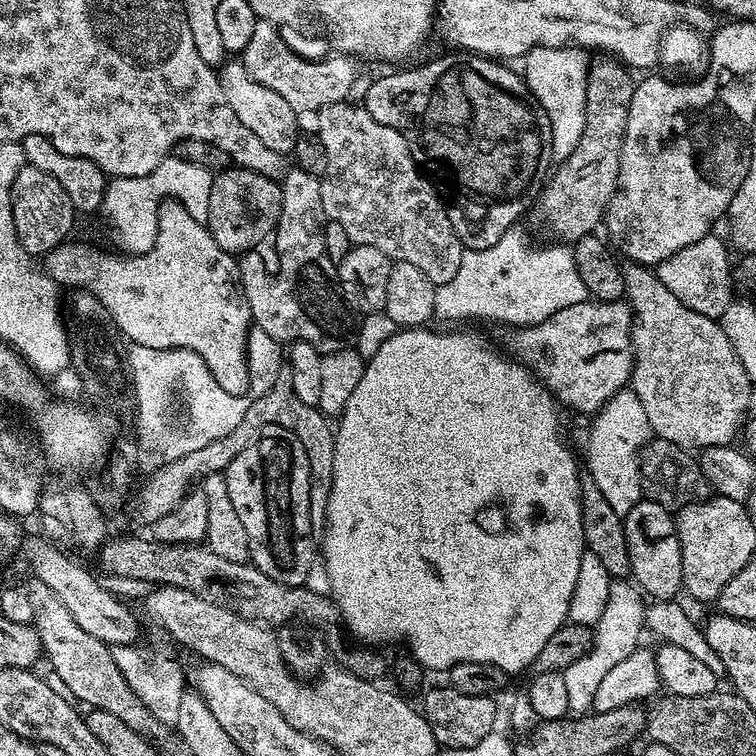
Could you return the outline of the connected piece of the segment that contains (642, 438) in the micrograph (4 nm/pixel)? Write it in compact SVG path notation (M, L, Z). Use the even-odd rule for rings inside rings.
M631 387L614 394L614 398L605 402L591 420L586 472L594 486L602 490L602 498L606 498L608 505L623 518L630 510L634 510L634 506L638 506L640 500L645 499L644 483L640 477L640 459L644 445L653 435L650 420Z

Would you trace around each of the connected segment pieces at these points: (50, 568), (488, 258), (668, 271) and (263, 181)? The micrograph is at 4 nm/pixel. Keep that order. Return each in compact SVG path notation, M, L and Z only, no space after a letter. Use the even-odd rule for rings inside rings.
M47 538L37 539L30 541L29 544L27 541L26 544L28 560L32 563L31 575L46 582L46 586L50 586L54 594L58 594L58 599L64 603L66 610L70 610L74 622L78 622L78 626L82 626L86 634L94 634L94 638L109 646L137 643L141 636L140 624L136 621L135 614L110 589L103 588L96 581L95 574L76 561L75 555L57 547Z
M494 242L489 248L469 248L462 254L462 266L450 282L436 285L434 294L434 317L439 320L474 320L477 317L488 320L502 320L507 326L527 326L546 322L550 314L566 310L578 302L589 299L586 282L574 266L574 254L571 247L564 242L555 242L549 248L536 246L528 252L524 244L500 244Z
M716 234L703 236L698 238L698 242L690 242L690 246L678 250L678 254L670 254L670 258L654 268L657 278L662 280L663 285L682 305L717 321L724 317L734 302L734 260L728 257L729 245L725 244Z
M229 166L215 173L210 186L208 203L208 233L222 246L222 250L233 254L248 254L264 239L271 237L282 210L282 190L277 181L266 178L249 168Z

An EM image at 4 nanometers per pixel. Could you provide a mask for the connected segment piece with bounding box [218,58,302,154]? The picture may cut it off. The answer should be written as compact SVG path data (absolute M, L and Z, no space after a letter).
M232 58L219 69L220 85L226 94L226 103L234 114L238 114L238 122L247 126L270 150L292 154L296 151L296 138L301 135L302 128L298 121L298 113L292 109L286 98L274 94L270 86L262 86L262 82L254 82L239 59Z

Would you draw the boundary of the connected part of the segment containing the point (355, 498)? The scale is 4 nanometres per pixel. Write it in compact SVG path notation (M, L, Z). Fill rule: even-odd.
M432 326L418 328L405 328L383 342L378 352L366 360L362 379L358 386L354 386L354 394L350 394L350 402L346 402L344 411L338 417L335 425L336 445L334 446L334 482L330 486L330 502L328 503L328 518L322 533L322 564L328 571L328 584L332 587L331 599L336 600L341 610L343 627L347 629L357 641L369 646L385 646L395 640L405 640L408 643L407 651L413 660L416 660L425 670L441 668L447 670L458 662L490 662L494 666L502 666L510 674L516 674L523 670L531 669L534 658L538 658L542 646L550 642L554 630L570 620L570 598L574 598L574 586L578 586L578 566L582 566L582 554L586 551L584 543L584 518L580 505L580 489L582 487L582 468L576 465L576 456L563 444L564 436L560 433L560 410L552 391L548 389L544 381L528 369L519 360L503 351L495 352L488 340L483 340L476 332L435 332Z

